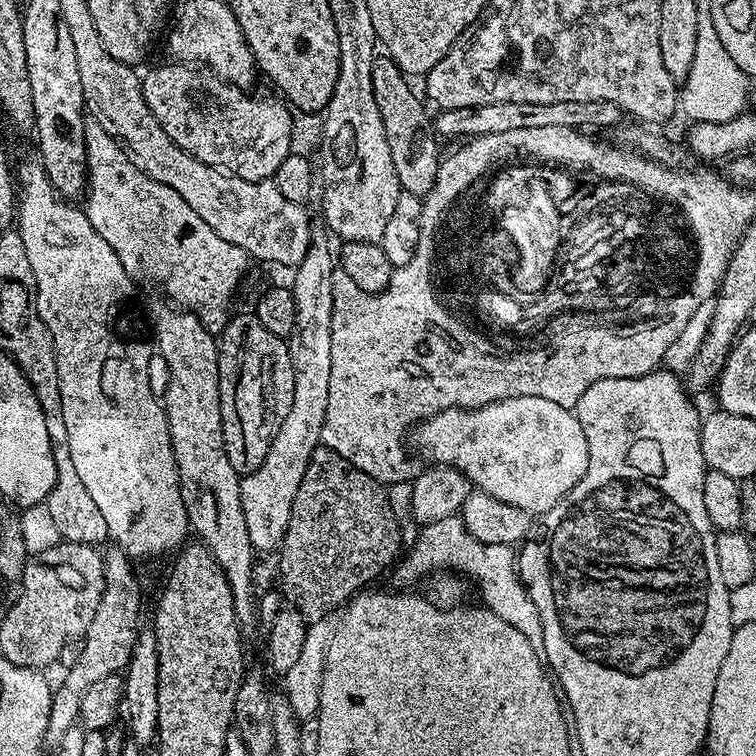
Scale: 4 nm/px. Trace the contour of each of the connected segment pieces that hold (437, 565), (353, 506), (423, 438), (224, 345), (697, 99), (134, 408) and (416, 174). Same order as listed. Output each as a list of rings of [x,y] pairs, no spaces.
[[[459,515],[442,518],[440,521],[430,521],[420,528],[412,549],[395,565],[397,585],[408,586],[412,576],[425,577],[433,570],[447,570],[457,574],[463,574],[480,591],[483,607],[488,608],[502,622],[510,622],[514,630],[518,630],[530,646],[536,652],[543,653],[545,642],[542,639],[542,622],[538,618],[538,608],[534,602],[530,602],[530,594],[524,588],[520,580],[518,567],[518,552],[510,544],[487,544],[478,542],[466,530],[466,526],[460,521]]]
[[[323,446],[314,450],[310,466],[306,466],[306,474],[302,474],[302,482],[298,482],[298,494],[294,494],[288,529],[278,549],[278,588],[283,593],[283,599],[297,608],[309,624],[333,615],[336,607],[339,609],[347,605],[357,592],[371,585],[368,583],[375,576],[382,575],[388,567],[389,571],[397,563],[401,555],[400,524],[384,492],[387,492],[385,485],[346,462],[346,458],[334,450]]]
[[[506,398],[481,408],[451,408],[419,421],[420,452],[433,465],[448,465],[463,472],[486,494],[518,506],[529,514],[549,512],[586,474],[586,434],[575,411],[549,402],[547,398]]]
[[[251,311],[241,316],[233,315],[218,336],[218,382],[226,458],[230,458],[230,466],[234,466],[236,473],[246,478],[258,470],[258,466],[262,466],[262,458],[270,454],[270,446],[274,438],[278,438],[278,430],[282,430],[286,414],[290,414],[290,402],[294,402],[294,366],[290,362],[287,339],[270,334],[270,330],[266,330]]]
[[[702,14],[698,18],[698,42],[694,45],[694,63],[690,65],[690,74],[683,80],[678,92],[678,104],[682,112],[692,122],[726,122],[745,111],[748,84],[750,78],[742,70],[738,70],[738,66],[734,66],[734,58],[726,54],[726,46],[718,42],[714,22],[709,16]]]
[[[39,162],[24,164],[18,168],[18,207],[16,210],[16,224],[22,238],[22,246],[26,246],[26,258],[30,262],[30,270],[34,274],[36,309],[52,335],[52,345],[56,350],[56,365],[58,366],[58,382],[60,383],[60,397],[62,398],[62,422],[66,422],[66,438],[70,458],[74,462],[74,471],[78,478],[86,485],[86,490],[98,505],[98,511],[102,518],[106,518],[106,530],[111,543],[126,553],[128,559],[133,562],[139,560],[156,560],[163,552],[175,553],[185,543],[189,535],[188,515],[182,502],[180,493],[180,479],[174,462],[174,450],[170,442],[170,430],[168,429],[168,416],[164,412],[163,403],[152,393],[152,380],[148,377],[148,367],[154,360],[154,332],[150,327],[150,320],[144,317],[140,309],[140,300],[136,297],[137,281],[130,274],[126,274],[126,266],[118,262],[118,254],[110,250],[110,245],[90,226],[90,218],[84,212],[83,207],[77,206],[73,201],[64,199],[54,190],[50,178],[46,174],[44,165]]]
[[[387,54],[377,55],[374,62],[374,74],[370,74],[370,82],[374,82],[374,102],[378,102],[378,114],[382,114],[382,126],[386,130],[386,142],[390,146],[390,158],[394,162],[394,174],[398,174],[401,189],[418,197],[427,196],[436,184],[436,175],[440,169],[442,151],[436,143],[438,137],[430,123],[430,112],[424,109],[425,101],[416,97],[416,92],[411,88],[409,77],[392,61]]]

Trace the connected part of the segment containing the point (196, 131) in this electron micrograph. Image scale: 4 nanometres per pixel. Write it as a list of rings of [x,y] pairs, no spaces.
[[[168,62],[143,73],[142,83],[146,106],[154,114],[156,121],[166,130],[166,134],[186,154],[198,158],[198,162],[221,169],[246,182],[272,180],[278,166],[293,155],[292,116],[294,112],[283,99],[272,96],[251,96],[251,91],[229,84],[227,80],[216,76],[210,69],[193,66],[188,62]]]

